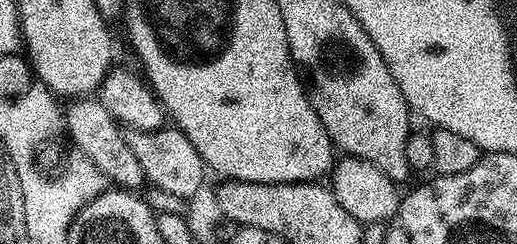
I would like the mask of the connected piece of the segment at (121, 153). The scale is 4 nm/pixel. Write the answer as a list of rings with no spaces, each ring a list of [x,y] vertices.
[[[85,95],[65,104],[62,109],[62,125],[66,133],[68,129],[73,143],[80,148],[79,156],[92,164],[113,186],[136,191],[139,190],[139,185],[145,184],[142,166],[126,143],[121,123],[106,111],[95,96]]]

